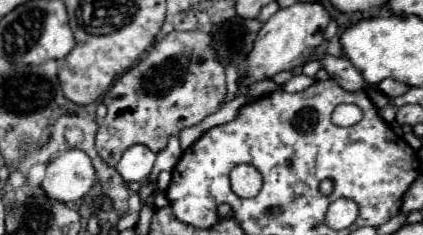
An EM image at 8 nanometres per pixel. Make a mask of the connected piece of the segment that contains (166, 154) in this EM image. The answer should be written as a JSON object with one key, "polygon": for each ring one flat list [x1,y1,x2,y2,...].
{"polygon":[[175,135,175,137,169,139,167,147,157,153,157,161,155,161,155,165,153,165,153,169,151,169,149,177,147,177,147,183,153,183,153,195,159,193,157,175,159,175,161,171,171,171,171,169,177,165,179,157,181,157,181,145,179,145,179,137]]}

